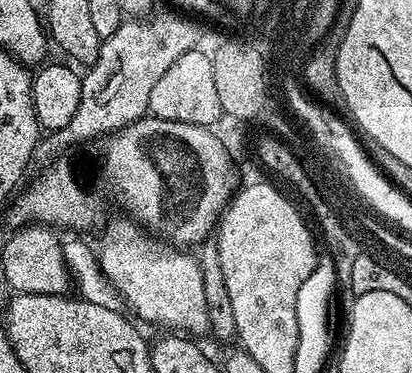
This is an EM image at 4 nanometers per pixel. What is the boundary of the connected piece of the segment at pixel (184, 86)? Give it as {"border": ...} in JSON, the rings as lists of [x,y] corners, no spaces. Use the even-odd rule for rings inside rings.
{"border":[[[195,48],[184,52],[176,64],[172,64],[160,80],[156,80],[156,85],[152,87],[152,96],[148,96],[150,105],[149,113],[160,120],[176,120],[180,124],[196,124],[197,126],[217,127],[217,122],[224,118],[220,95],[216,92],[216,80],[212,77],[211,55],[202,51],[202,48]]]}

